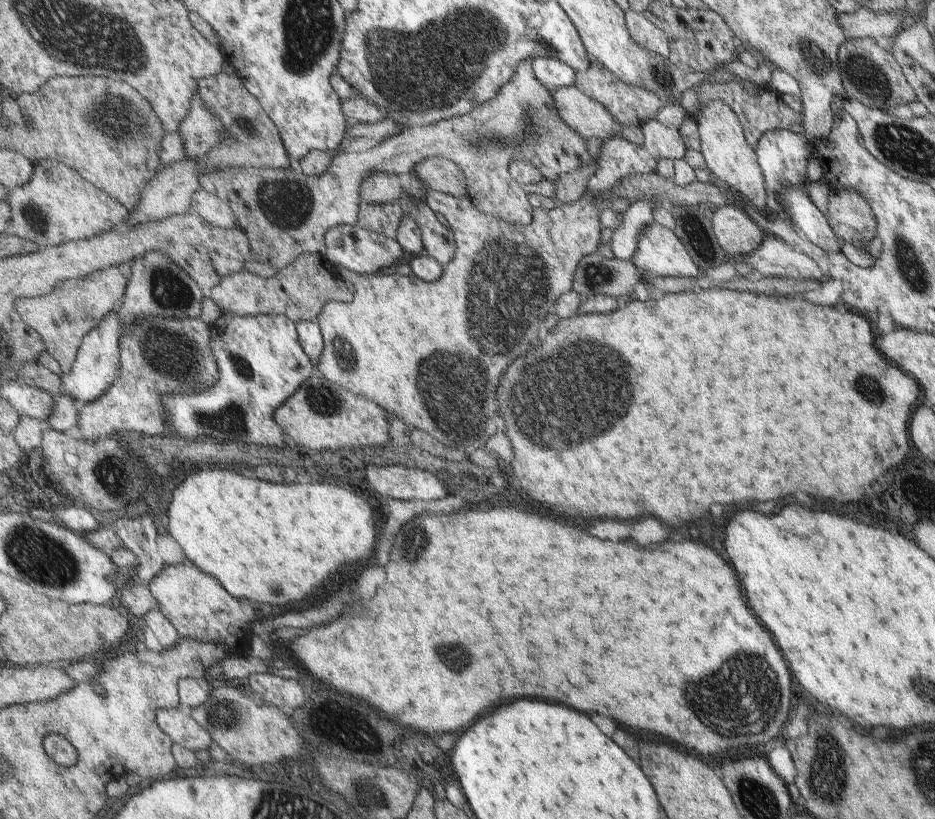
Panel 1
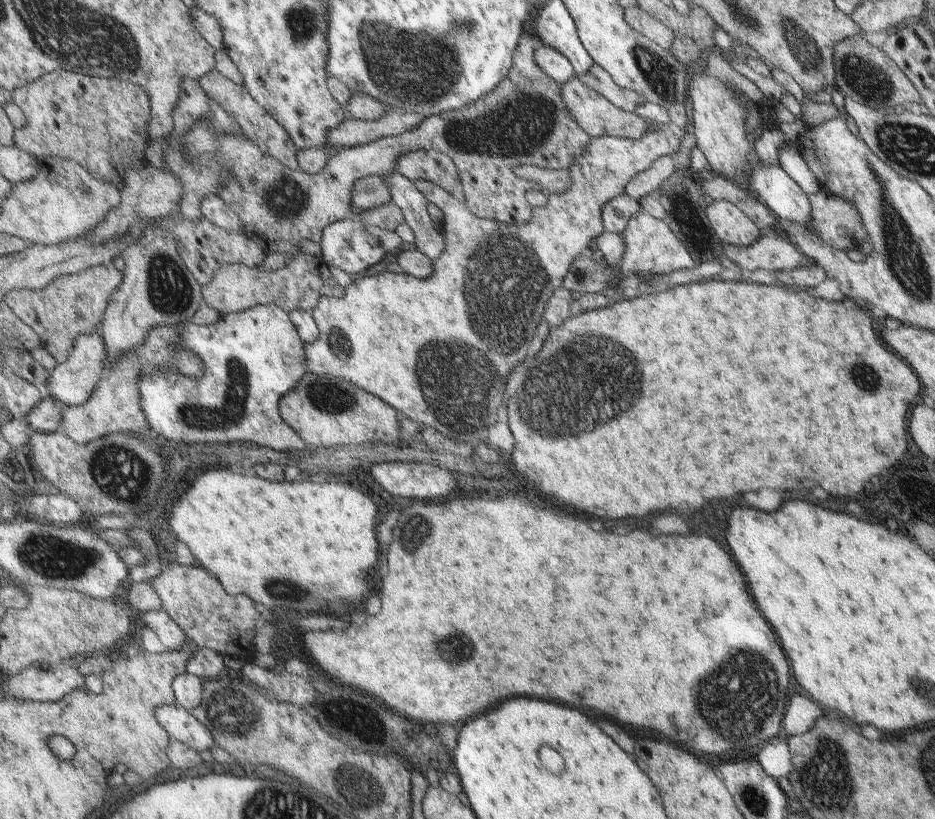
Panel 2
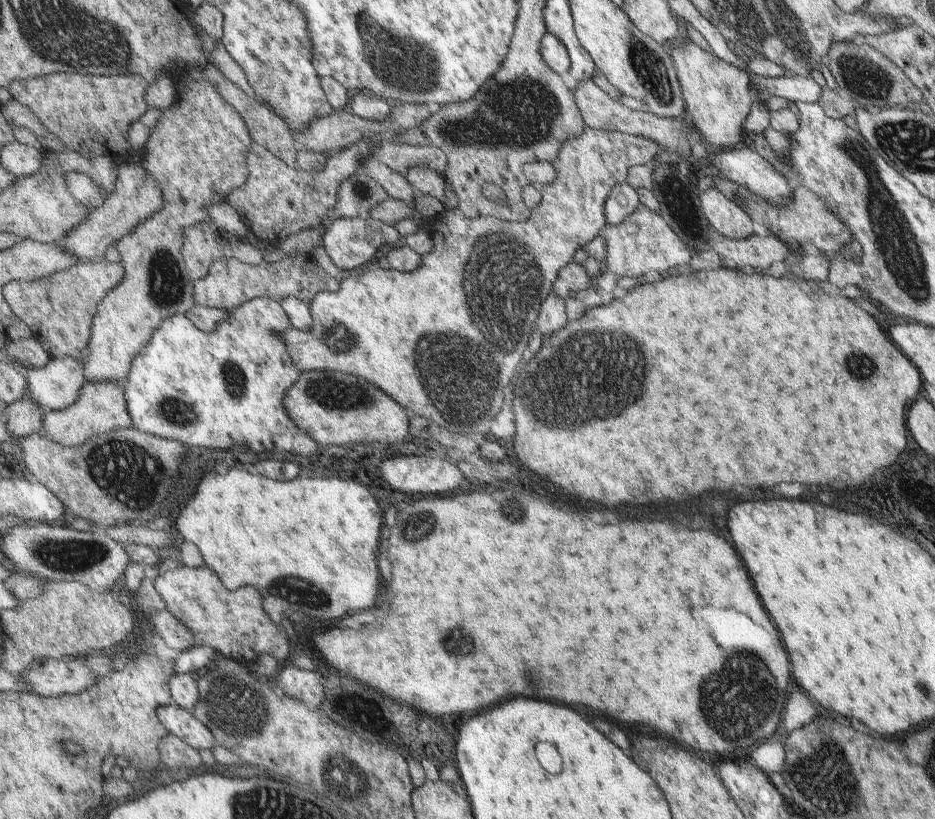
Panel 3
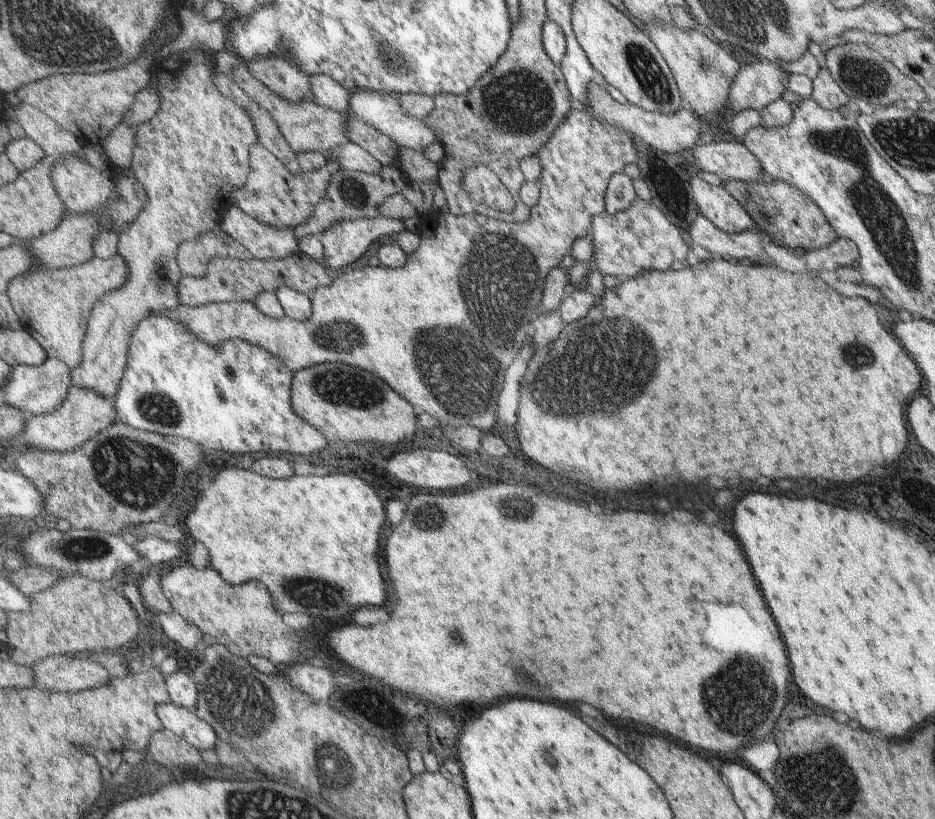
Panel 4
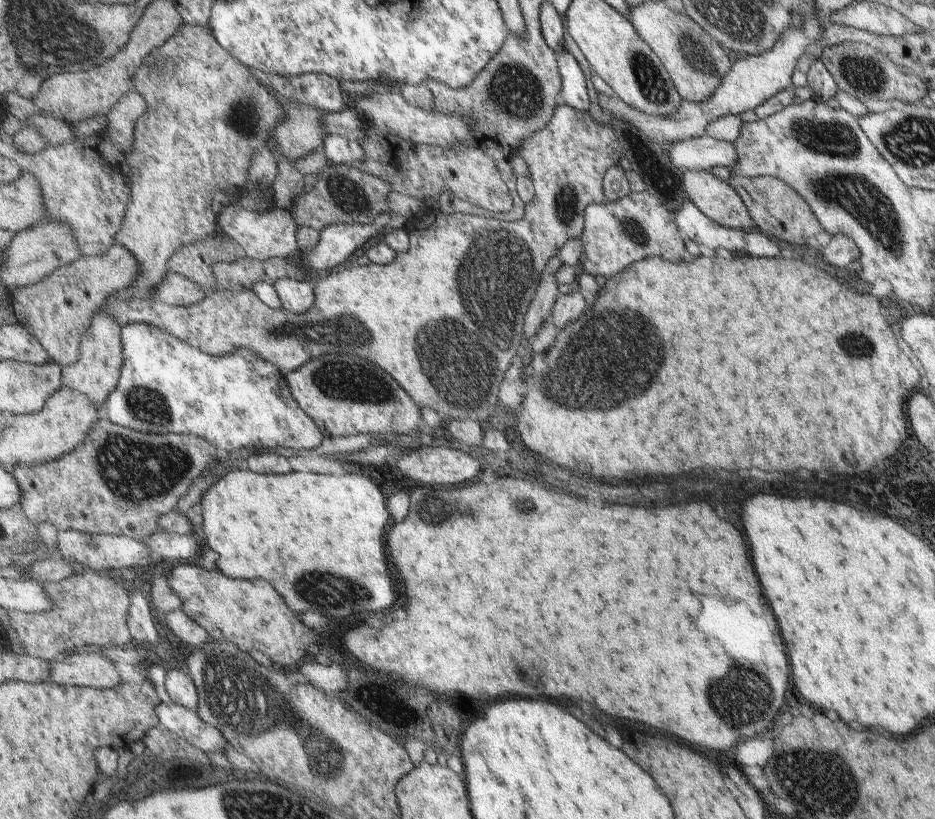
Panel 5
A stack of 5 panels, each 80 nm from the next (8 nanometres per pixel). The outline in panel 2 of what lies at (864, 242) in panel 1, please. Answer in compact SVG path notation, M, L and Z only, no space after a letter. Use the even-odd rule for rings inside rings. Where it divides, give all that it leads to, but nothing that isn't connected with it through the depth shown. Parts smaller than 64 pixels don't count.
M823 191L807 194L807 200L811 206L811 226L799 228L803 236L844 253L850 249L857 249L859 244L867 241L861 218L859 218L859 214L851 202L847 202L839 196L826 194Z

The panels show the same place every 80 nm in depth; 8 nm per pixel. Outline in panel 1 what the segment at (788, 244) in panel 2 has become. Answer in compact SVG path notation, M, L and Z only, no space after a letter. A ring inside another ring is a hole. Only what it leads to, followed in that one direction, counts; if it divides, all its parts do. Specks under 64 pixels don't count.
M766 235L765 242L761 242L761 246L757 246L757 249L753 250L752 254L745 254L741 259L736 260L749 264L753 269L753 273L760 276L792 278L796 280L819 280L820 282L829 278L828 276L823 276L816 262L802 254L798 248L792 248L780 238L772 235Z

